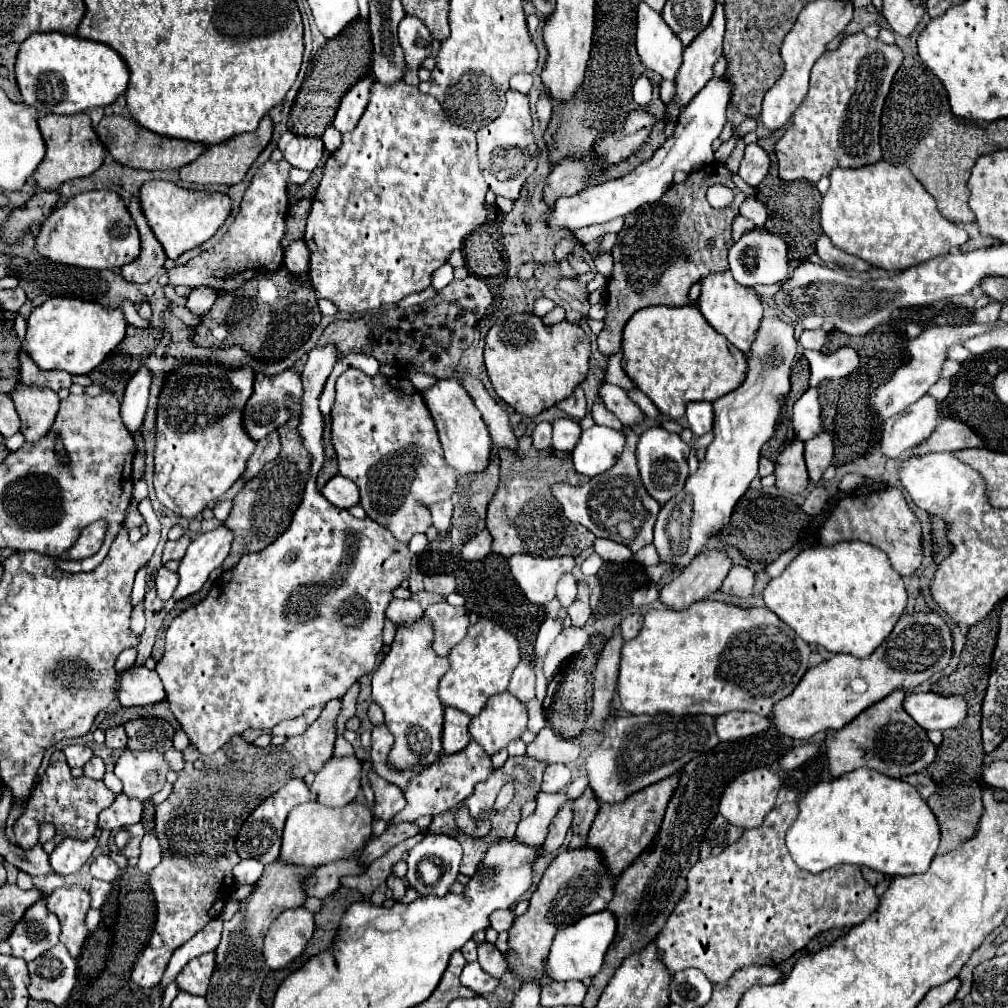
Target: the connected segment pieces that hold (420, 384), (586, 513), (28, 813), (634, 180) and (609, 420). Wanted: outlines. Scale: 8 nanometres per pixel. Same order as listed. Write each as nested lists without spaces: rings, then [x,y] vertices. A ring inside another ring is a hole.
[[[413,373],[413,375],[409,375],[409,379],[413,381],[413,385],[415,385],[419,391],[425,391],[427,387],[435,385],[435,381],[439,381],[439,379],[435,379],[433,375],[423,375],[423,373]]]
[[[625,429],[625,433],[627,433],[627,445],[625,445],[621,457],[617,459],[617,463],[609,471],[593,477],[587,485],[581,485],[581,487],[575,487],[569,483],[555,483],[553,485],[553,497],[561,503],[563,513],[569,521],[581,523],[583,527],[587,527],[597,537],[625,543],[633,551],[633,559],[635,559],[635,553],[653,541],[653,525],[655,525],[655,519],[659,513],[659,503],[645,491],[645,487],[639,479],[637,461],[635,461],[635,445],[637,445],[639,437],[631,429]],[[607,483],[611,483],[611,489],[607,491],[607,497],[603,497],[601,509],[593,511],[587,501],[589,501],[593,491],[597,491],[599,487],[603,487]]]
[[[55,751],[51,755],[51,763],[49,763],[43,779],[35,785],[35,789],[33,789],[21,817],[13,825],[17,845],[21,849],[35,847],[39,843],[39,829],[41,829],[43,823],[51,823],[55,827],[55,837],[51,841],[43,843],[43,849],[47,853],[51,853],[57,847],[57,843],[61,843],[65,837],[89,839],[89,837],[95,835],[99,813],[103,809],[111,807],[113,799],[115,799],[115,793],[109,791],[103,781],[87,779],[85,775],[73,777],[71,767],[67,765],[67,759],[65,759],[63,751]]]
[[[713,77],[691,99],[691,103],[681,113],[673,135],[655,151],[655,155],[649,161],[641,163],[635,171],[627,173],[625,177],[587,187],[585,191],[573,195],[573,197],[557,199],[555,207],[549,213],[551,227],[575,231],[575,229],[581,229],[587,225],[611,221],[615,217],[625,217],[645,203],[655,203],[655,199],[659,199],[673,183],[675,171],[691,173],[691,171],[697,171],[699,167],[705,167],[707,163],[711,163],[713,161],[711,145],[719,137],[719,133],[723,131],[723,127],[727,123],[727,107],[729,107],[731,91],[733,91],[733,85],[729,79]]]
[[[599,395],[595,397],[595,401],[593,401],[593,407],[591,407],[591,413],[593,413],[593,419],[595,419],[595,423],[597,425],[607,425],[607,427],[611,427],[611,429],[623,429],[623,425],[619,423],[619,419],[611,413],[611,411],[607,411],[607,407],[605,407],[605,403],[599,399]]]

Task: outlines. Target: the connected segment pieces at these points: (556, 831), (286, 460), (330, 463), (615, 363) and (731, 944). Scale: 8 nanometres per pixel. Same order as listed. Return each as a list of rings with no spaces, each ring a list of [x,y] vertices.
[[[567,801],[557,815],[553,817],[551,825],[549,825],[549,835],[545,839],[545,853],[551,853],[555,849],[559,849],[565,841],[565,835],[571,827],[571,819],[573,819],[573,801]]]
[[[297,417],[277,427],[277,433],[281,439],[281,455],[275,461],[267,463],[255,479],[247,481],[245,487],[233,499],[233,509],[229,519],[225,521],[225,527],[229,527],[235,533],[235,539],[231,545],[231,553],[223,561],[223,571],[229,571],[231,567],[235,567],[237,561],[243,557],[243,553],[261,551],[287,531],[291,517],[301,503],[307,479],[311,475],[311,455],[303,447],[303,439],[297,427],[299,427]]]
[[[329,415],[324,416],[325,426],[323,429],[323,446],[324,446],[324,454],[325,454],[325,463],[323,463],[323,467],[321,467],[321,471],[319,471],[319,475],[317,475],[317,489],[321,489],[331,477],[335,477],[338,471],[338,462],[337,455],[335,455],[335,449],[333,447],[331,441],[331,418]]]
[[[617,351],[615,355],[611,355],[609,367],[607,367],[607,373],[605,373],[605,381],[607,383],[615,383],[615,385],[623,387],[625,391],[629,391],[629,389],[633,389],[633,381],[625,375],[625,371],[621,367],[621,357],[623,357],[621,351]]]
[[[797,803],[775,807],[761,827],[745,829],[741,839],[723,853],[697,861],[687,875],[687,891],[661,927],[655,945],[663,953],[661,963],[669,973],[689,967],[701,969],[711,983],[727,981],[737,969],[749,965],[779,965],[795,951],[803,949],[815,935],[827,929],[853,927],[873,915],[879,907],[875,889],[863,879],[859,867],[843,865],[823,873],[809,873],[797,867],[785,847],[785,833],[797,817]]]

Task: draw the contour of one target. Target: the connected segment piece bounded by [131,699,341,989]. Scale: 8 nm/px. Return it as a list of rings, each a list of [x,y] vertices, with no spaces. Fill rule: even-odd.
[[[333,699],[329,701],[321,715],[317,717],[317,721],[313,721],[313,725],[297,737],[289,737],[281,747],[269,745],[269,747],[255,747],[251,743],[247,743],[241,735],[231,739],[229,743],[225,743],[215,755],[199,755],[199,751],[195,751],[195,747],[187,747],[183,751],[185,755],[185,769],[179,771],[179,779],[175,781],[175,787],[171,791],[171,795],[157,805],[155,811],[155,831],[159,835],[159,841],[163,843],[163,861],[149,873],[149,889],[155,895],[155,903],[157,903],[157,921],[151,933],[151,939],[147,943],[147,947],[141,951],[141,955],[137,957],[133,971],[131,971],[131,979],[141,985],[143,989],[153,987],[161,981],[167,963],[173,955],[173,951],[177,947],[181,947],[185,941],[189,941],[197,931],[201,931],[211,919],[217,919],[223,905],[227,903],[229,895],[231,895],[231,885],[233,885],[233,867],[239,863],[239,855],[235,851],[235,837],[243,825],[243,821],[247,819],[247,815],[251,815],[251,811],[263,803],[269,795],[273,795],[275,791],[279,791],[287,781],[291,779],[303,779],[305,773],[309,771],[319,771],[327,759],[331,759],[333,755],[333,745],[335,745],[335,719],[341,711],[341,699]],[[197,759],[203,759],[205,767],[203,771],[197,771],[193,767],[193,763]]]

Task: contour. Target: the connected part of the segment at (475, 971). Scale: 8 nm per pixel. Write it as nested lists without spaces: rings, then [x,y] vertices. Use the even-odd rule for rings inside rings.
[[[475,961],[475,963],[467,963],[463,973],[461,973],[461,983],[465,987],[469,987],[471,991],[475,991],[477,995],[485,995],[485,993],[491,993],[495,987],[497,987],[497,979],[489,977],[481,965]]]

